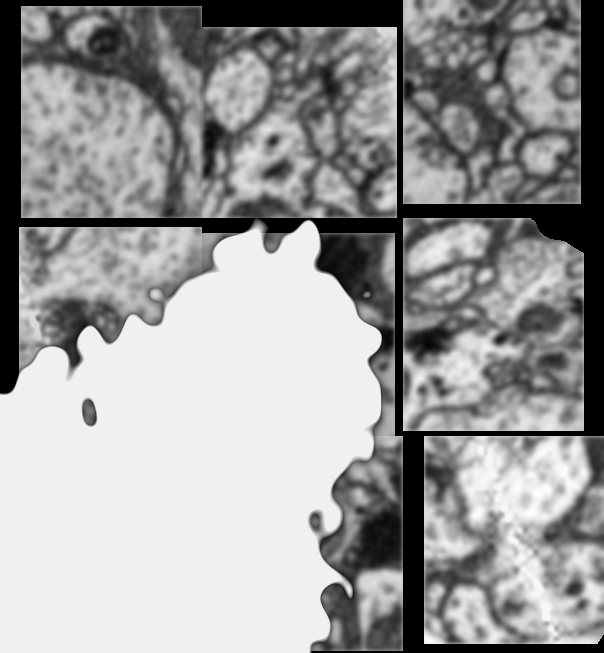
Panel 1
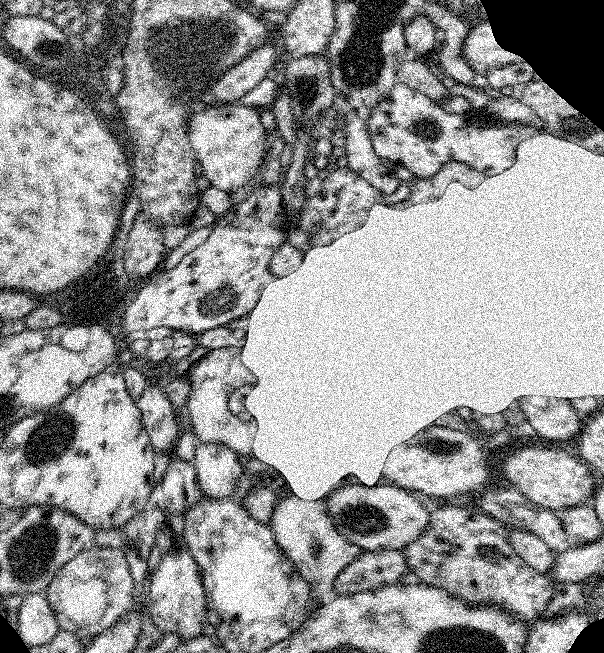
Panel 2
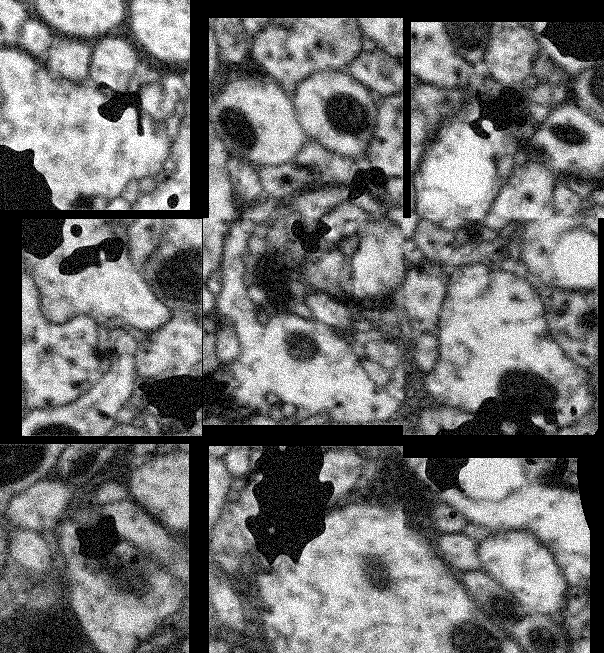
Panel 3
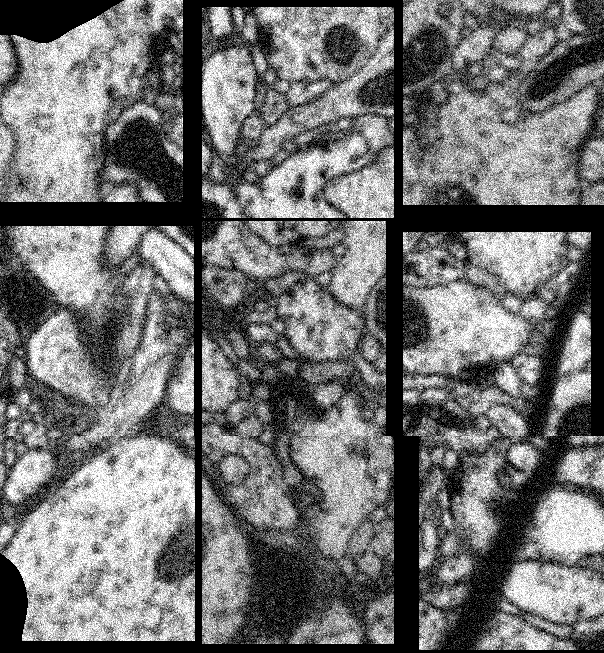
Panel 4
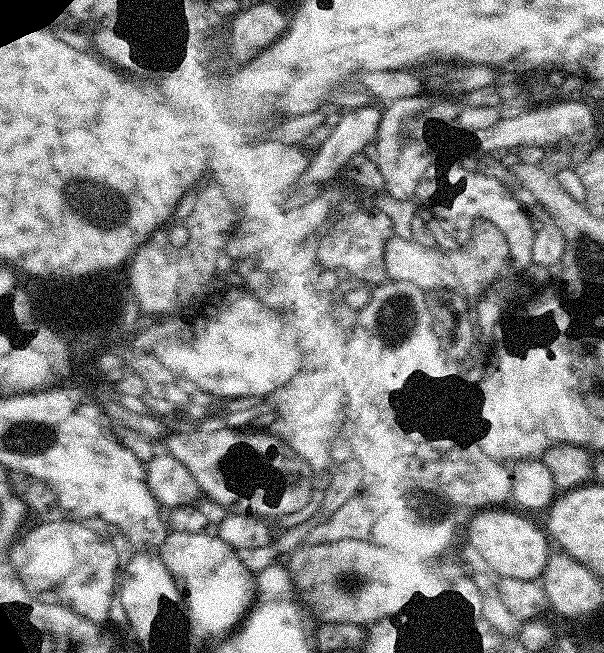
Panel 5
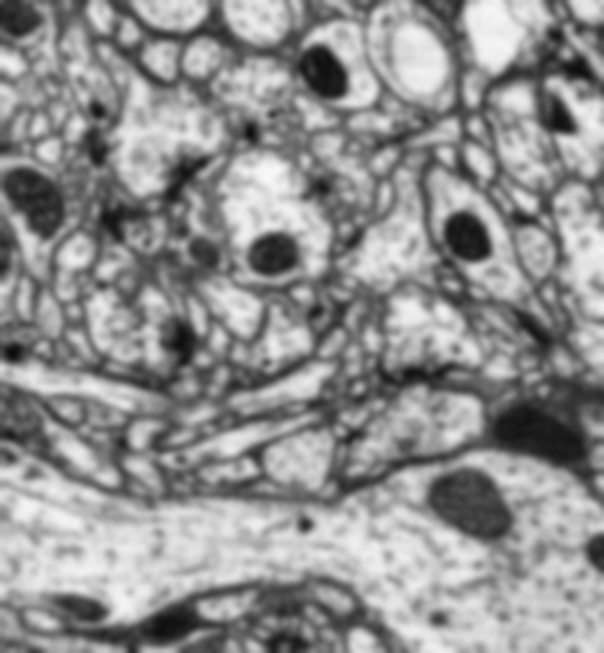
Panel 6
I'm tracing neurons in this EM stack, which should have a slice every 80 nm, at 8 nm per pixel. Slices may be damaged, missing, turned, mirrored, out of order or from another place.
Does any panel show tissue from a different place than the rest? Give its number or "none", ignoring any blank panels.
none

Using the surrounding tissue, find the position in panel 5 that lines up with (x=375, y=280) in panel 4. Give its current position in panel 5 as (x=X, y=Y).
(x=421, y=283)

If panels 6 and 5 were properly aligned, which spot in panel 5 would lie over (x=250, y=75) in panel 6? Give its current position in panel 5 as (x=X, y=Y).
(x=482, y=485)

